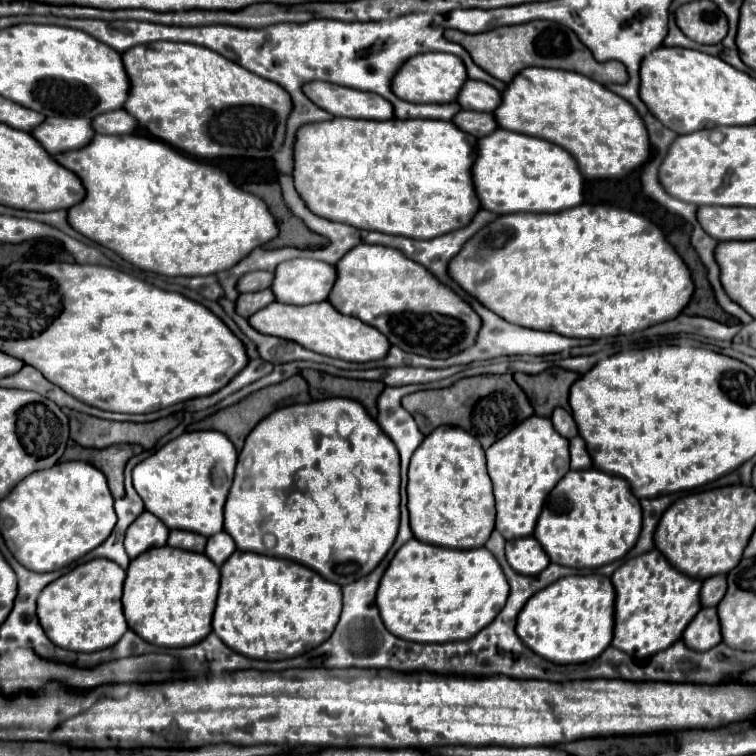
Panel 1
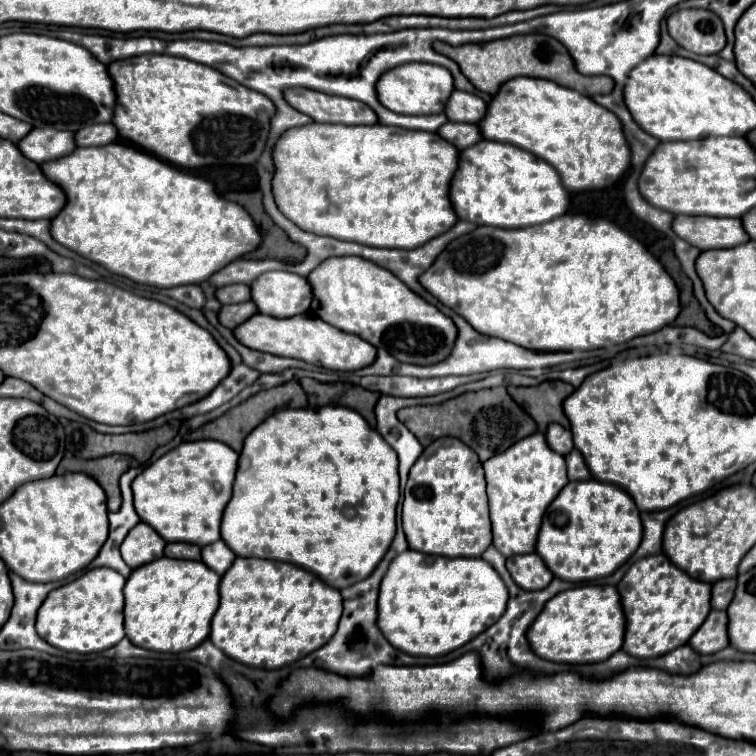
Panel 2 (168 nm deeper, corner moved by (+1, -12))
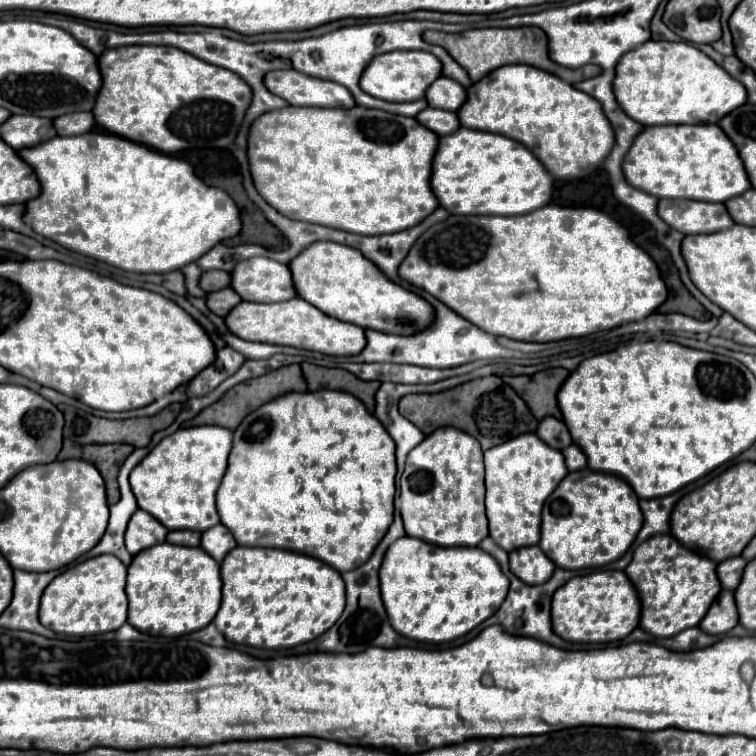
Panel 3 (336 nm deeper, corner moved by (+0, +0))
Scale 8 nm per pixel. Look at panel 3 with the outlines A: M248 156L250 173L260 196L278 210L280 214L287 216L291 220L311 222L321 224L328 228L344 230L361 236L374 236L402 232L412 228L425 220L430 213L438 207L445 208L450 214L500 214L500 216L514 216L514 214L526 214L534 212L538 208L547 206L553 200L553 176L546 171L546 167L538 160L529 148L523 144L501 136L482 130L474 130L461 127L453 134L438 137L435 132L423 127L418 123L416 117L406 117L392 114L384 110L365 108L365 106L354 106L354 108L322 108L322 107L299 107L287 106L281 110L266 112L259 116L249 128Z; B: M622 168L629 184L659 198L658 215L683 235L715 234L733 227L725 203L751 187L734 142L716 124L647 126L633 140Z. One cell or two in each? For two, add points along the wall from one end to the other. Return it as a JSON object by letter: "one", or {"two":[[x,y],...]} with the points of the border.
{"A":{"two":[[439,137],[432,160],[430,185],[440,206]]},"B":{"two":[[659,199],[689,198],[724,203]]}}

